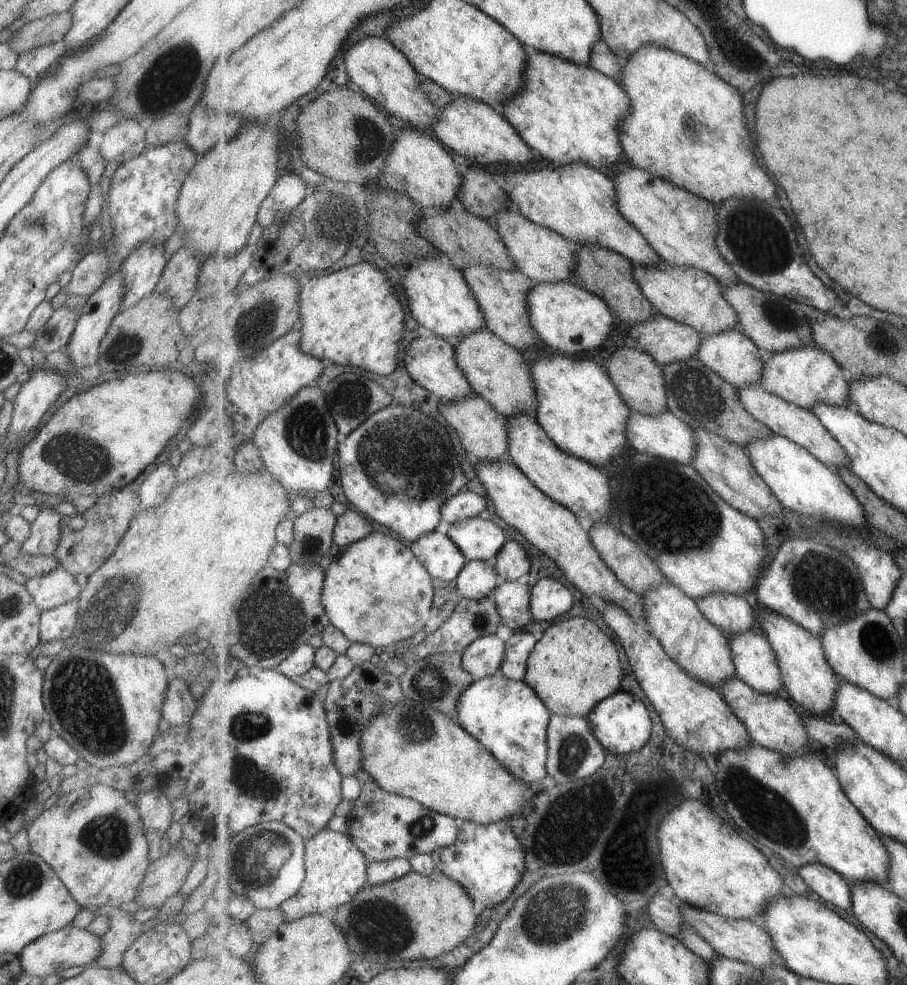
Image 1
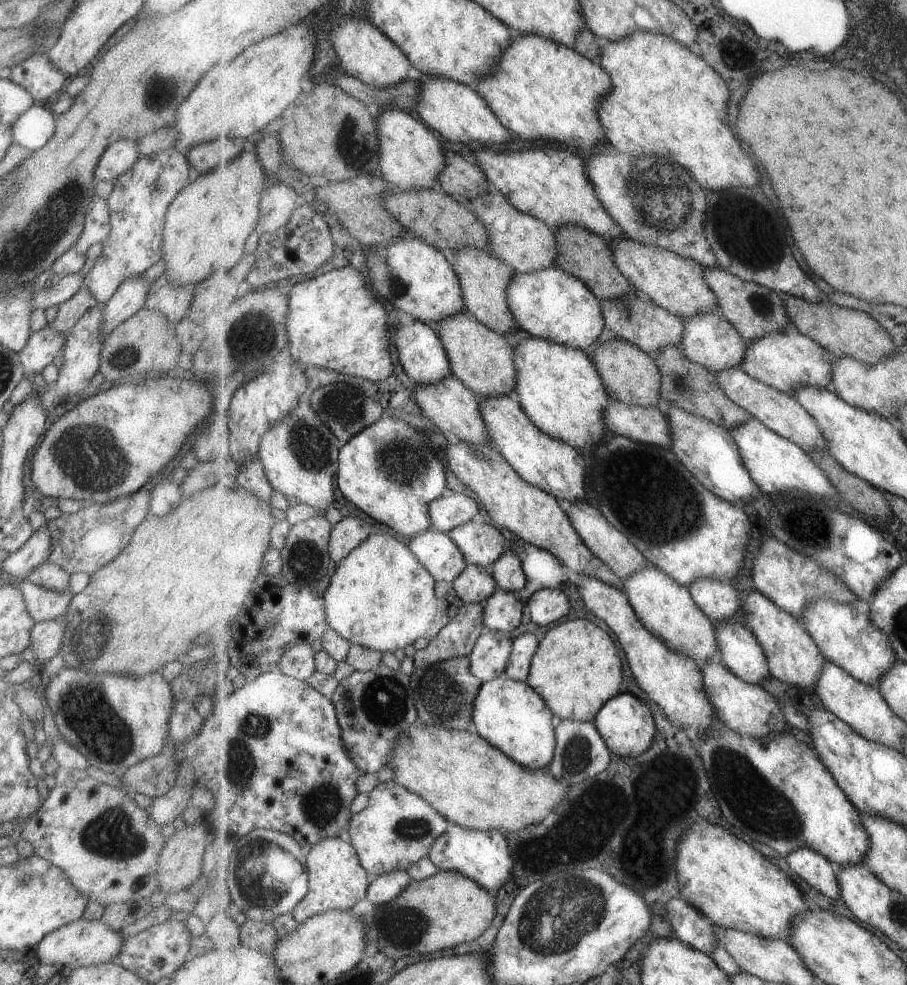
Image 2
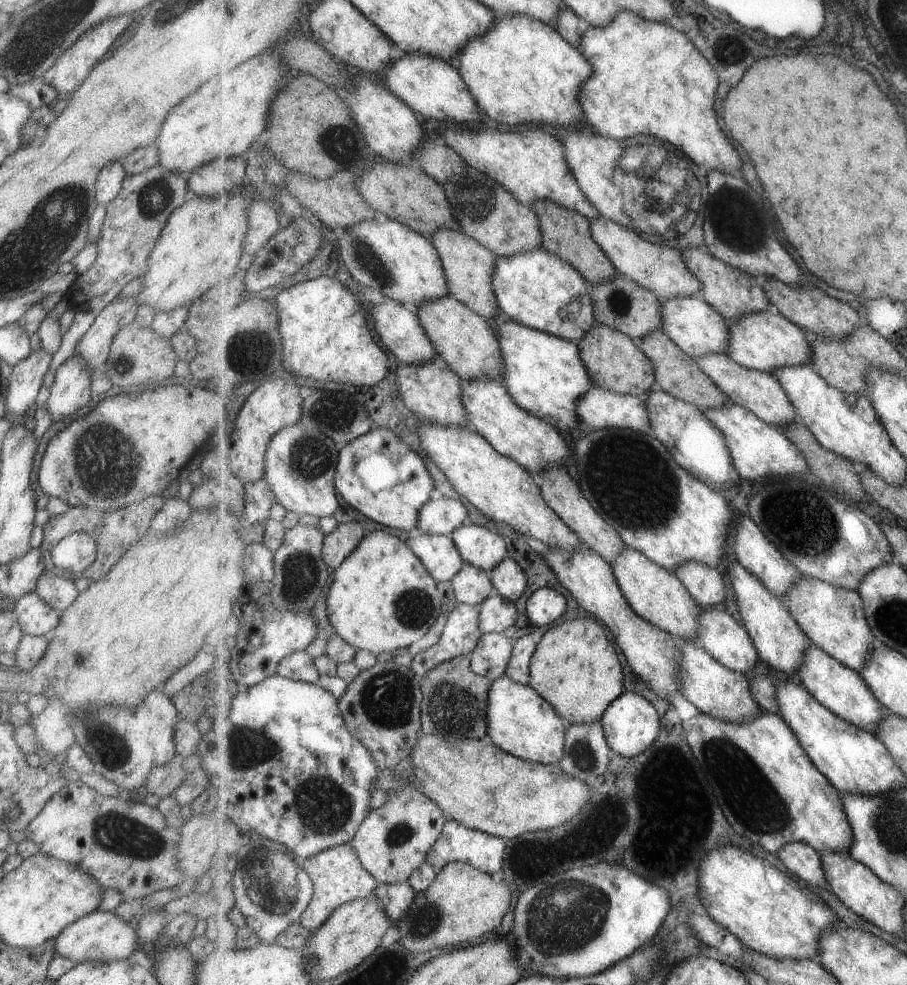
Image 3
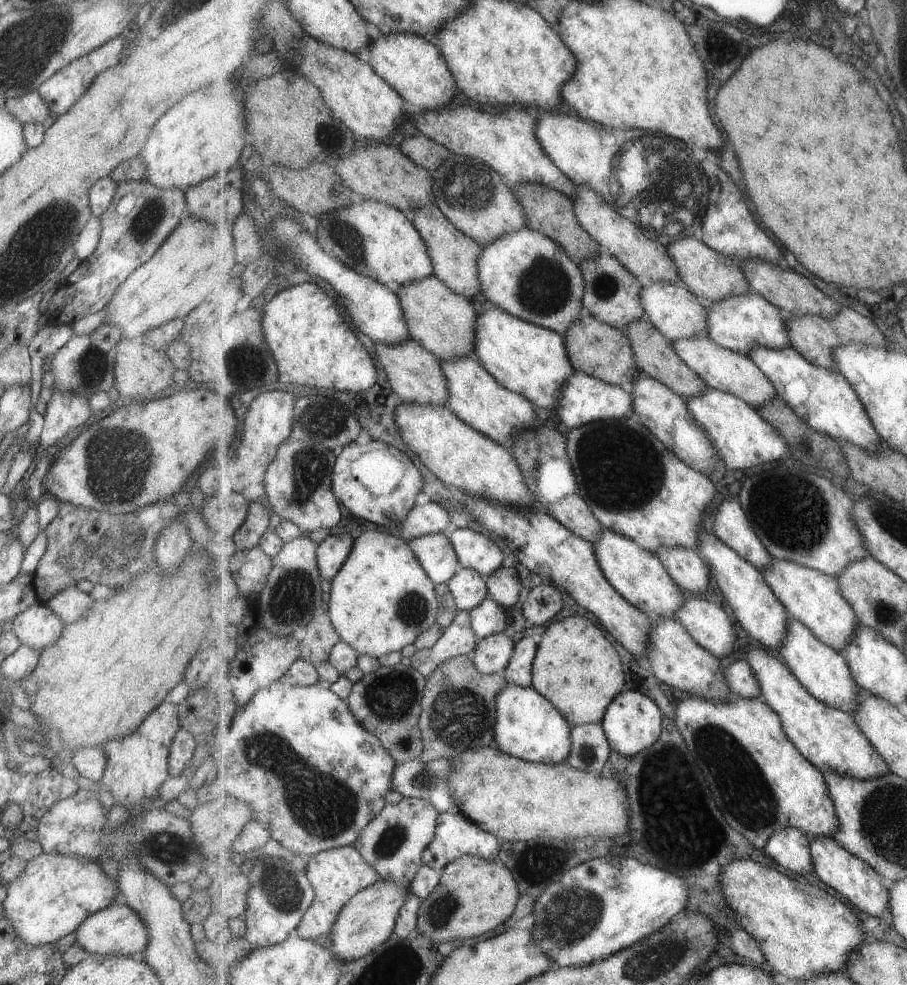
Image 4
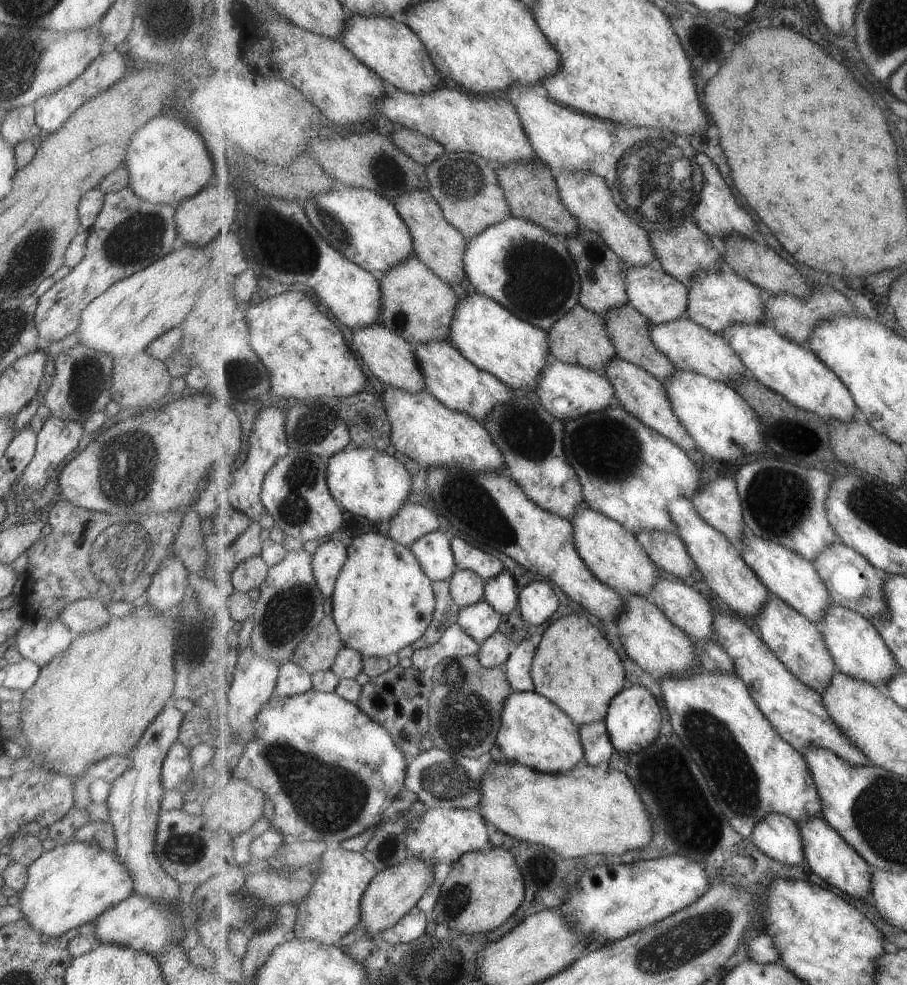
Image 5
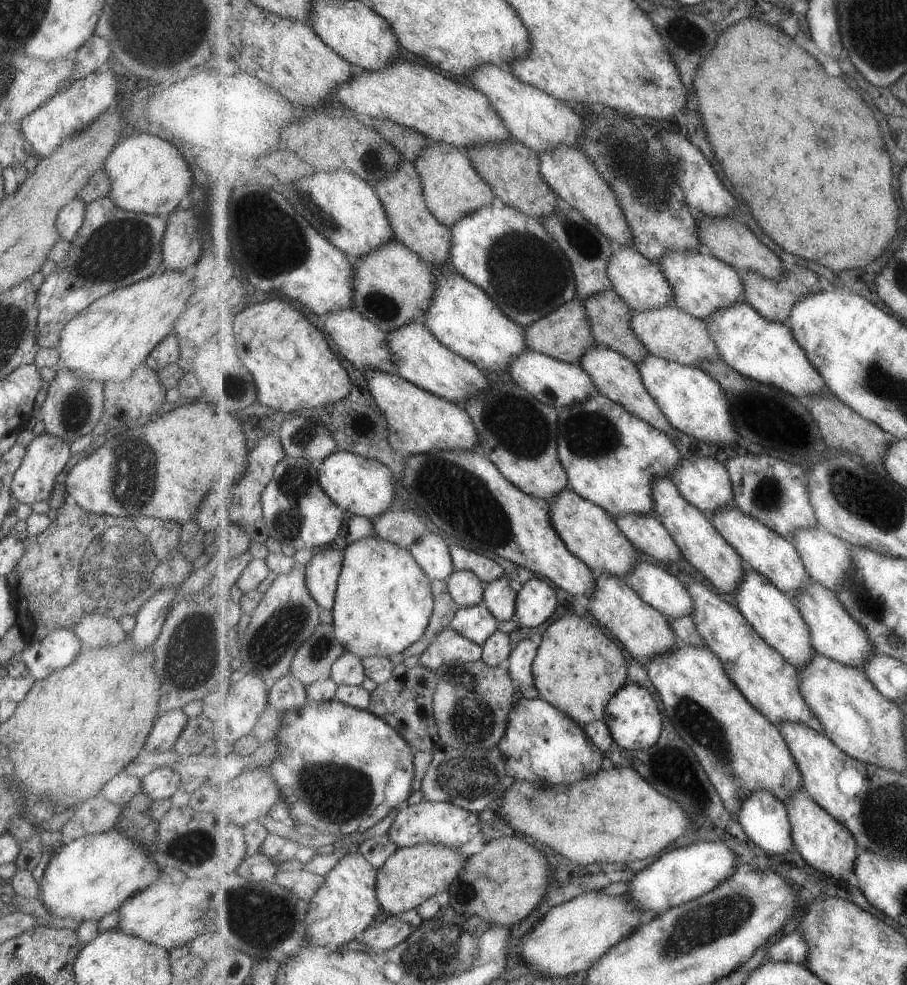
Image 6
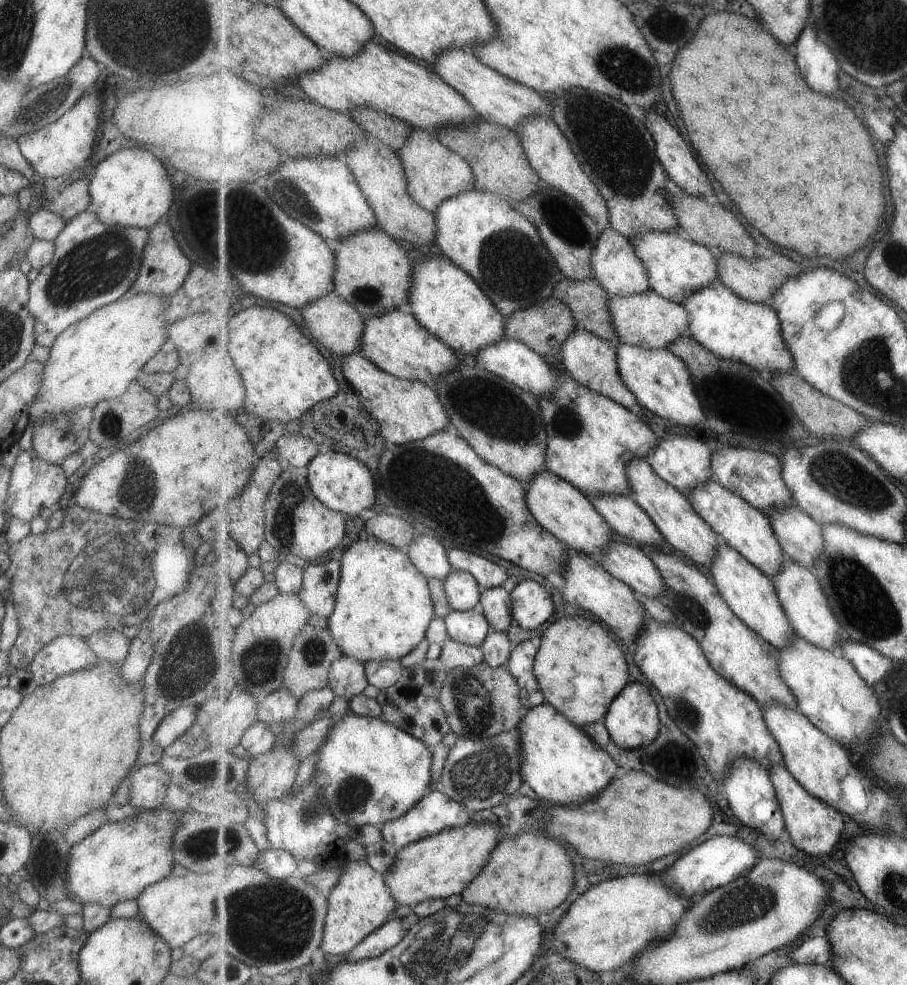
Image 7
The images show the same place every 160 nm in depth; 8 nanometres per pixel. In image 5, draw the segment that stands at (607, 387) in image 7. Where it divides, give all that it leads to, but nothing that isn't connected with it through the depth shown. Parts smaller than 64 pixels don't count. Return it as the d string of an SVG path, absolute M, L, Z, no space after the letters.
M618 354L608 364L605 375L610 378L616 388L618 404L628 409L633 416L684 448L686 453L693 452L697 448L697 441L694 436L690 434L688 428L685 428L684 422L674 411L672 398L668 395L663 380L658 379L645 368L621 358Z

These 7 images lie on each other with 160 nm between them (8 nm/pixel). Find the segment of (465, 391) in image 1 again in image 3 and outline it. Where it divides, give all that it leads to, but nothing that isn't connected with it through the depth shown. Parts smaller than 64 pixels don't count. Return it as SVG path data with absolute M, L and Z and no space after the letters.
M385 297L385 302L381 304L371 304L369 310L369 320L373 320L373 327L380 336L382 343L397 356L403 365L420 365L431 363L440 354L436 346L429 338L428 332L424 329L417 311L411 307L401 304L399 301Z

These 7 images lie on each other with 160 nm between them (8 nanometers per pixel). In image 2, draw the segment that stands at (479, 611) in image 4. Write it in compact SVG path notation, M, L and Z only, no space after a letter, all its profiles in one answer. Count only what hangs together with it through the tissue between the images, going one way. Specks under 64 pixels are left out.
M499 588L485 603L484 623L487 629L499 632L513 632L521 626L525 616L523 599L514 592Z

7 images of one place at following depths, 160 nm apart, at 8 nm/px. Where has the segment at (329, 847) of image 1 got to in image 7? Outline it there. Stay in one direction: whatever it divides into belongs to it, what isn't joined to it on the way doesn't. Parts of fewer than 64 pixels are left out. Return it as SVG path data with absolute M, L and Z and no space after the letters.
M367 860L348 861L339 882L327 898L328 915L321 948L326 956L336 954L343 959L367 936L382 927L389 920L391 912L399 907L384 875L377 872Z

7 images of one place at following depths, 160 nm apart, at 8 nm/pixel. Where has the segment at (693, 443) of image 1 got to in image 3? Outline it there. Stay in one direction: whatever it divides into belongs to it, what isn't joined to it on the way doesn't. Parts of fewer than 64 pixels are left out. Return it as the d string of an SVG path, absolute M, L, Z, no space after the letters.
M593 386L578 405L580 420L593 429L619 427L651 432L650 414L645 398L622 395Z

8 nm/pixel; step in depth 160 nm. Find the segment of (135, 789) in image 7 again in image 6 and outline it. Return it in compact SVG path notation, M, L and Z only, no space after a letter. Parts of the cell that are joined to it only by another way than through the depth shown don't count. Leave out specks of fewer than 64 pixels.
M157 767L140 779L140 788L150 800L171 798L180 788L179 775L171 767Z

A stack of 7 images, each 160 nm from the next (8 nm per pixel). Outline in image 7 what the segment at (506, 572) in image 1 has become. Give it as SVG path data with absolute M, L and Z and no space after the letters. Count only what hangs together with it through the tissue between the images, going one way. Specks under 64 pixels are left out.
M504 584L485 589L479 608L495 631L505 631L513 622L513 597Z

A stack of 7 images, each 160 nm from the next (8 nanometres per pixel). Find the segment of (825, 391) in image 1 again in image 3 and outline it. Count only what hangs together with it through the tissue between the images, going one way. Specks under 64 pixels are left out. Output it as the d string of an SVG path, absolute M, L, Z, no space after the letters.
M772 309L744 316L729 322L729 328L728 355L745 368L773 374L783 367L812 365L812 336L779 311Z

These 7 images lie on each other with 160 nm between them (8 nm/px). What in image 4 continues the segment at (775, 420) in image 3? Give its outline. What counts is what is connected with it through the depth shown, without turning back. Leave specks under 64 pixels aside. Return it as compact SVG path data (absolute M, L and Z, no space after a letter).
M707 336L699 339L679 339L672 343L677 354L703 378L711 389L719 389L741 397L747 401L747 404L759 410L779 396L773 381L749 355L729 350Z

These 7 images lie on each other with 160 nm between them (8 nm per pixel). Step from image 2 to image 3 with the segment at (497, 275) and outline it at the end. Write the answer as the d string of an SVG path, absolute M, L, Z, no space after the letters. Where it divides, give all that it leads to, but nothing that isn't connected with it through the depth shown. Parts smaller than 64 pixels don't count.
M440 229L431 236L431 240L444 262L451 295L491 322L503 318L492 285L499 256L463 230Z

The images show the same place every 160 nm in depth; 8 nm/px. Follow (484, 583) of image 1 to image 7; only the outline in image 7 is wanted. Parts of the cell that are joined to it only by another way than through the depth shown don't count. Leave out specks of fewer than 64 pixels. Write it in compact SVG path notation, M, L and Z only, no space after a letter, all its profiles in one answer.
M454 570L444 583L453 610L468 611L479 608L486 588L472 572Z

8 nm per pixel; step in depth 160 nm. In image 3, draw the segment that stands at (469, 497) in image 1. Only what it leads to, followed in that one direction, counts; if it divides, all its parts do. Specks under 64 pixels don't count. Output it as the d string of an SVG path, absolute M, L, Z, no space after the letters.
M436 496L420 512L420 523L414 534L451 535L468 522L469 509L455 498Z

